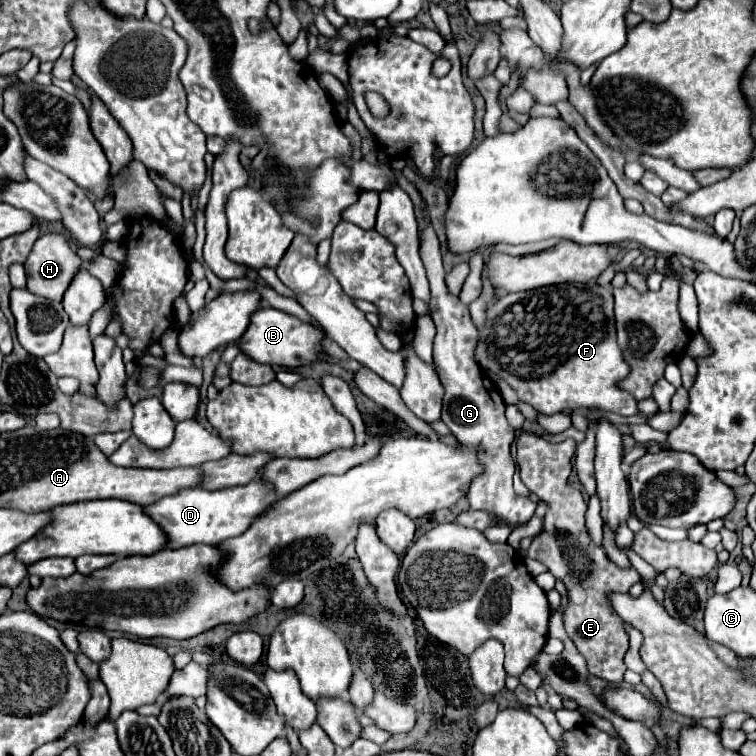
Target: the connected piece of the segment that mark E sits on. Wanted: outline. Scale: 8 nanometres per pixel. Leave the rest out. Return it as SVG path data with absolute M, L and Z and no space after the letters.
M521 434L517 442L517 464L521 468L523 484L537 494L543 502L549 504L549 510L543 518L543 532L533 538L527 558L543 562L555 578L561 578L569 590L569 604L563 610L563 626L567 636L575 642L577 650L587 660L587 670L593 676L599 676L607 682L623 682L623 672L627 670L623 658L629 648L629 636L623 630L623 620L613 614L607 594L609 592L627 592L631 584L639 582L641 576L635 568L621 570L615 566L605 550L593 544L585 532L585 510L587 502L579 490L567 486L567 474L571 472L571 458L575 456L577 442L565 438L561 442L549 442L535 434Z

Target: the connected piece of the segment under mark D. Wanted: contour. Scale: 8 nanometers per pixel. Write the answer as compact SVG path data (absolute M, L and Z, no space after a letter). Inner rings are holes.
M255 480L243 486L231 486L213 492L201 488L179 490L169 498L161 498L161 502L143 506L143 510L161 526L161 530L165 530L165 534L169 534L169 548L175 550L193 544L217 544L227 538L239 536L249 528L253 518L269 508L275 500L277 494L273 492L271 484Z

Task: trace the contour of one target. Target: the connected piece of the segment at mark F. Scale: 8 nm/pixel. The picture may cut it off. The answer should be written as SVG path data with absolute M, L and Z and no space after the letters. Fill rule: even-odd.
M597 280L585 284L565 282L499 296L487 308L485 326L479 330L475 360L479 366L503 378L517 392L519 400L531 404L541 414L557 414L565 408L599 408L621 416L641 414L633 394L619 388L619 382L629 376L631 366L625 362L617 344L613 292L611 288L597 284Z

